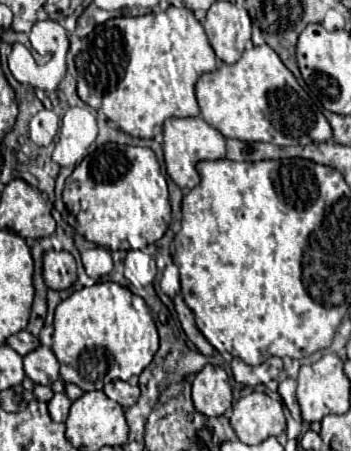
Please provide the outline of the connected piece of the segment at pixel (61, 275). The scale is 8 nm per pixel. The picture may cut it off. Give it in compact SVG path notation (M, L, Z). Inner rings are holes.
M45 251L43 253L43 279L53 291L63 291L77 281L77 265L67 251Z

